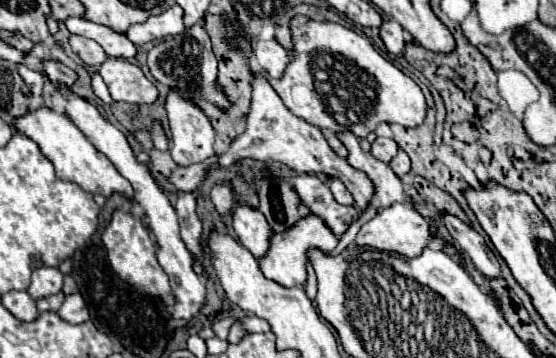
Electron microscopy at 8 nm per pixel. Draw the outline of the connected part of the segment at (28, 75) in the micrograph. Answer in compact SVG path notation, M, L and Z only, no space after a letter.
M19 66L19 74L21 74L21 78L25 80L25 84L29 86L29 90L33 92L33 96L41 96L41 88L43 88L43 76L39 76L39 72L35 72L35 70L31 70L31 68L27 68L27 66Z

